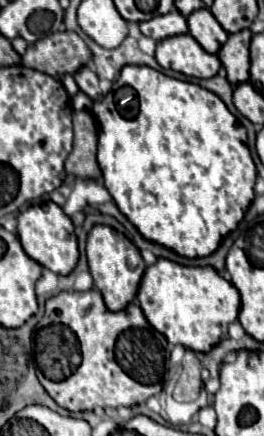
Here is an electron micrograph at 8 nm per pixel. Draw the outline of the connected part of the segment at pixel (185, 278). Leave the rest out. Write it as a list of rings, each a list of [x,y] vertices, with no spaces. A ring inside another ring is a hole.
[[[157,258],[155,264],[147,266],[143,280],[139,284],[139,290],[137,290],[137,300],[139,300],[139,306],[145,314],[145,318],[149,320],[149,324],[157,332],[165,334],[169,344],[183,344],[185,348],[191,348],[197,352],[207,352],[211,346],[215,346],[227,334],[227,324],[237,320],[239,304],[241,304],[237,288],[231,282],[227,282],[215,268],[183,266],[183,264],[177,264],[167,258]]]

